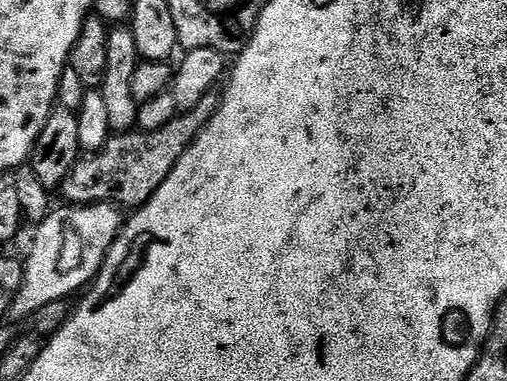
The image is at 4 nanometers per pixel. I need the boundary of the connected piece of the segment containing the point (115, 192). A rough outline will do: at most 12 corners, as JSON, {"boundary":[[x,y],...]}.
{"boundary":[[211,91],[158,131],[81,156],[68,205],[148,204],[214,115]]}

